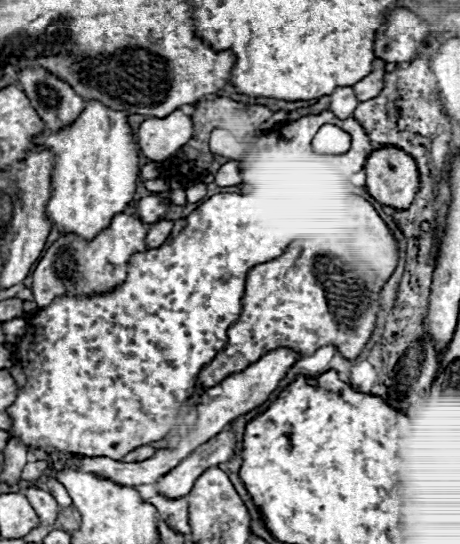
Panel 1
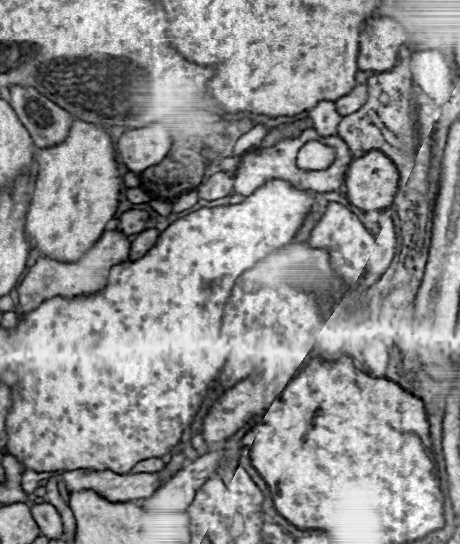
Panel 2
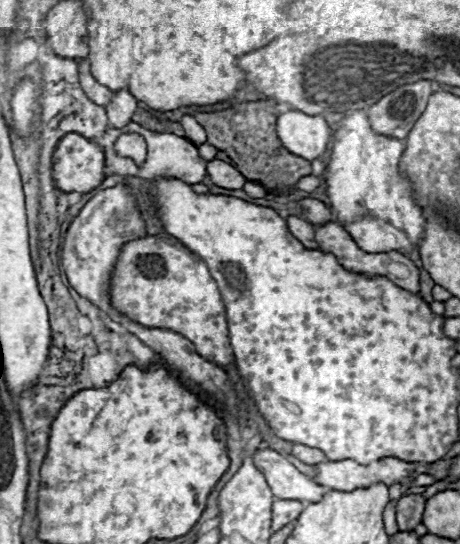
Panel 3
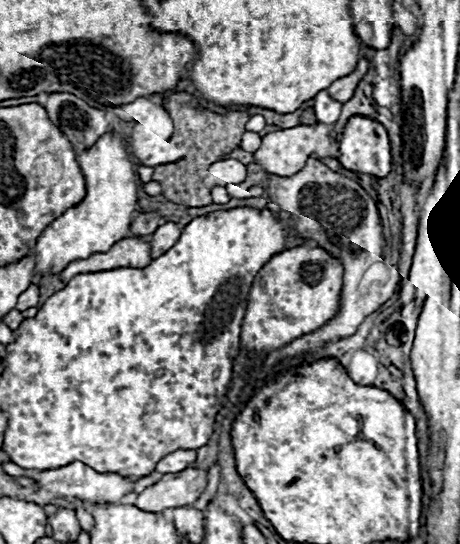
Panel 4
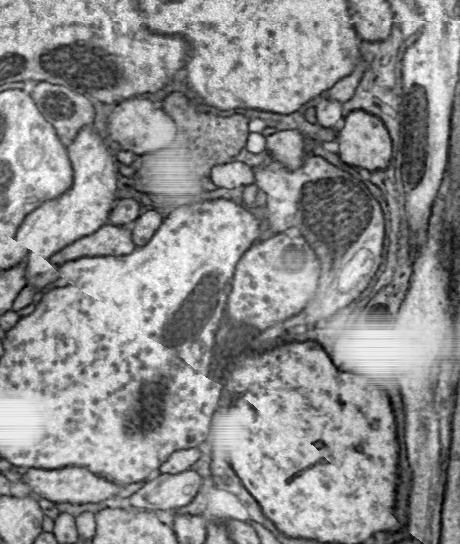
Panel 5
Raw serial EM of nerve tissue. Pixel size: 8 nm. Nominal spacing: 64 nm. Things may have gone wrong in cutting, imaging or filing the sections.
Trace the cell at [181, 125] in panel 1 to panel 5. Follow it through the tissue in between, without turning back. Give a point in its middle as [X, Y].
[136, 126]

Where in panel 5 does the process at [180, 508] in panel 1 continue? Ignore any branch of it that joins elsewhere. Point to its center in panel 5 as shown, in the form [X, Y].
[192, 531]

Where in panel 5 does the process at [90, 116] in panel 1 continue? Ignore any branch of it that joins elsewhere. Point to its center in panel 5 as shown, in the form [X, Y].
[79, 212]

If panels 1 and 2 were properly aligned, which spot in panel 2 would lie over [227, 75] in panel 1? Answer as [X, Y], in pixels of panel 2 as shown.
[212, 87]

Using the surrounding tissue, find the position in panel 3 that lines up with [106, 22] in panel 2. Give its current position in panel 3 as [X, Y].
[338, 10]

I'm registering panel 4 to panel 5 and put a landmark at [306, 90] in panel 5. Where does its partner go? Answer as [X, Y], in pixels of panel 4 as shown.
[304, 90]

